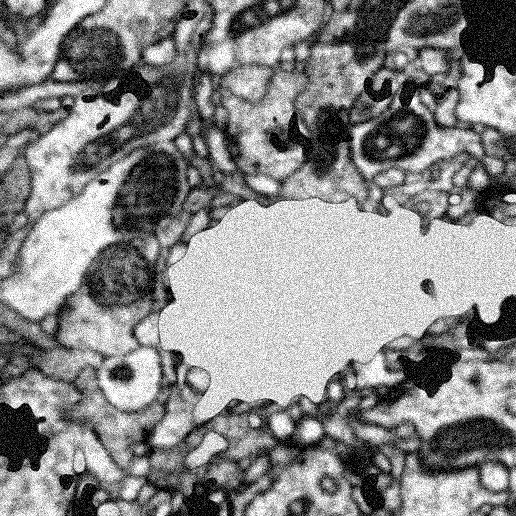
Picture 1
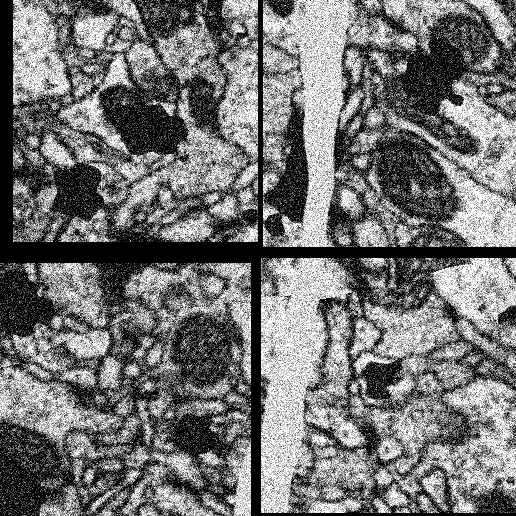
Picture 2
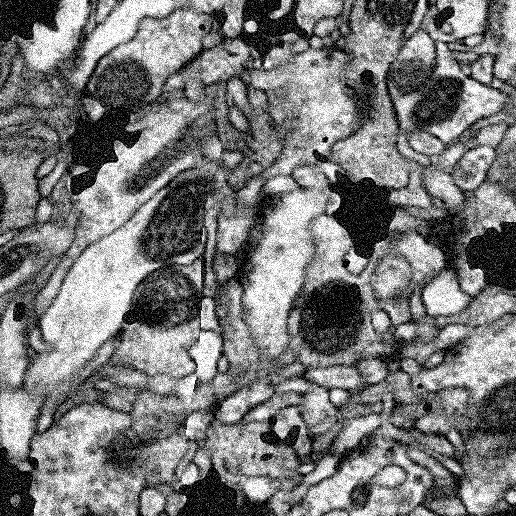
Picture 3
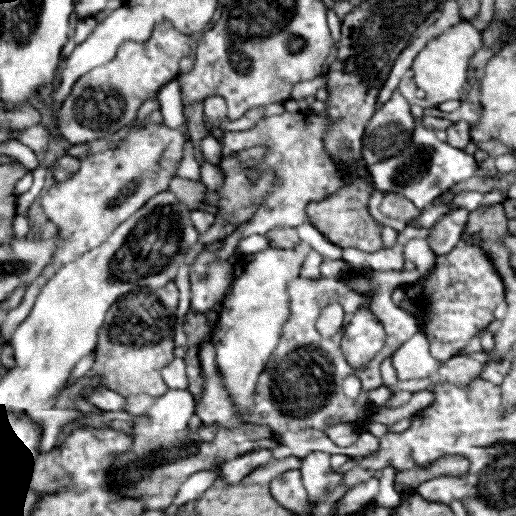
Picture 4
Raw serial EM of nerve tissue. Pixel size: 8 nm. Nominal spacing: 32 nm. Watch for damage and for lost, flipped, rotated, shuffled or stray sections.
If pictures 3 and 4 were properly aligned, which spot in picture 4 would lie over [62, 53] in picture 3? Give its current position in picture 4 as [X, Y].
[40, 73]

